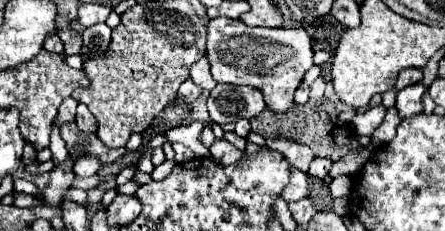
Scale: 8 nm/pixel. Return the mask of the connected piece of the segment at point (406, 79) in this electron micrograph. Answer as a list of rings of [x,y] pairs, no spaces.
[[[403,69],[397,77],[397,83],[395,83],[395,89],[401,91],[405,89],[407,85],[413,85],[413,83],[419,83],[423,79],[423,71],[421,69]]]

